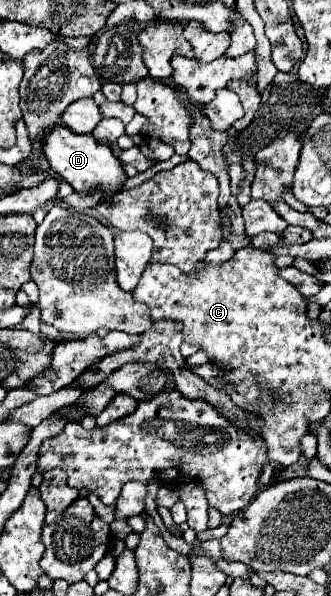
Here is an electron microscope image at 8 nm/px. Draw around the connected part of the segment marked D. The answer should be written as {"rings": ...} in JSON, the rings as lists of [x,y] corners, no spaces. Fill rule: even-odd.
{"rings":[[[57,123],[51,133],[47,133],[41,141],[41,149],[45,159],[49,161],[51,169],[59,173],[77,193],[89,193],[97,187],[103,187],[103,201],[111,199],[117,191],[123,189],[123,183],[127,181],[127,175],[123,171],[123,165],[113,155],[109,145],[95,141],[93,135],[75,135],[71,129]]]}

